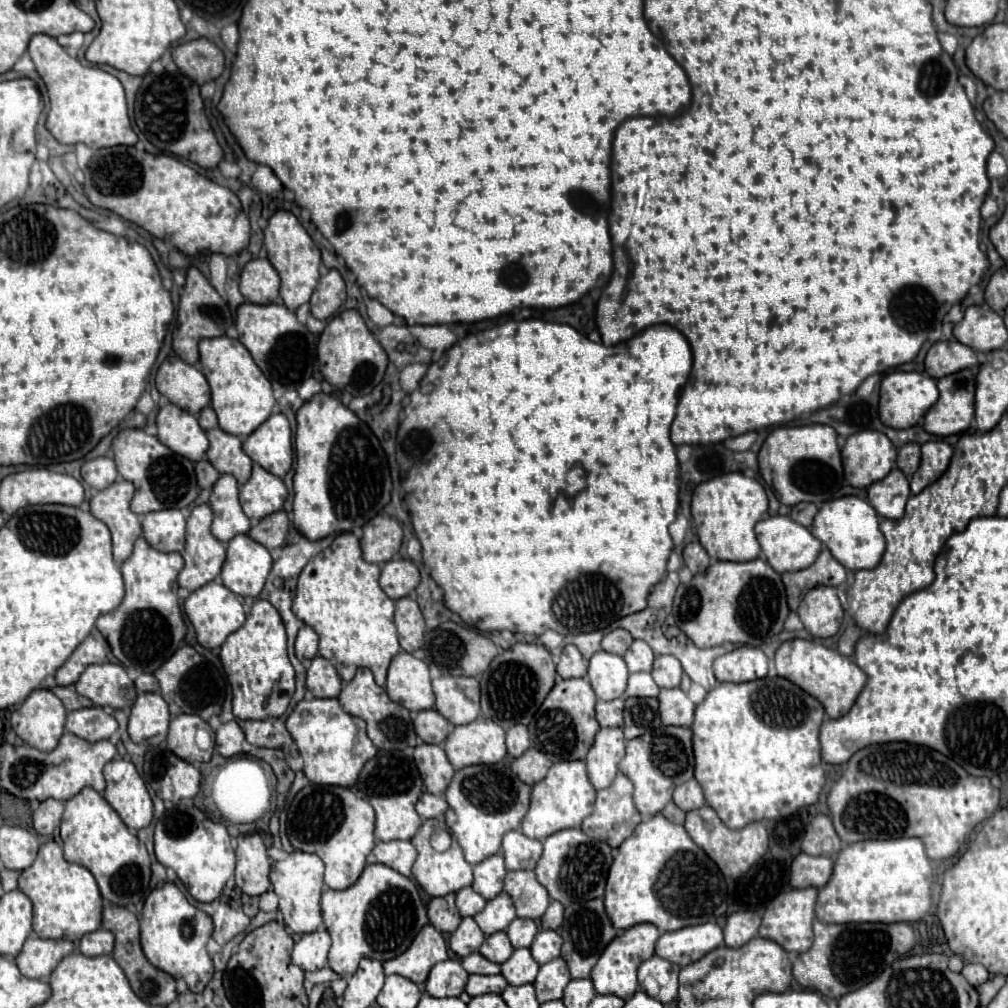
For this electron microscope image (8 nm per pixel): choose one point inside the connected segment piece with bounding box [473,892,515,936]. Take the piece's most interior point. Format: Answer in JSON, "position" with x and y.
{"position":[496,916]}

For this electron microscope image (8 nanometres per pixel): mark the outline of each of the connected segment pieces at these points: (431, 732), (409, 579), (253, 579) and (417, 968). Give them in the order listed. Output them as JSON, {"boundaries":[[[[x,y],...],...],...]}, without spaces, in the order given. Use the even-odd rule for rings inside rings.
{"boundaries":[[[[421,710],[413,720],[417,736],[427,744],[443,744],[449,734],[449,722],[437,710]]],[[[395,558],[381,568],[379,586],[391,600],[409,596],[417,588],[417,584],[419,584],[419,570],[411,560]]],[[[241,534],[227,546],[227,560],[221,570],[221,580],[231,592],[255,598],[265,584],[271,564],[273,560],[269,550],[247,534]]],[[[427,924],[401,956],[391,958],[383,964],[383,970],[385,974],[399,974],[415,984],[423,984],[431,966],[441,960],[447,960],[447,944],[443,934]]]]}

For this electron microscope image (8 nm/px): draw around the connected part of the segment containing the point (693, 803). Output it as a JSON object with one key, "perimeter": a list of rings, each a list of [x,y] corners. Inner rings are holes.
{"perimeter":[[[689,780],[689,782],[681,784],[681,786],[677,786],[675,792],[673,792],[673,802],[675,802],[683,812],[701,808],[701,806],[705,804],[705,800],[703,800],[703,790],[701,790],[701,786],[697,784],[697,780]]]}

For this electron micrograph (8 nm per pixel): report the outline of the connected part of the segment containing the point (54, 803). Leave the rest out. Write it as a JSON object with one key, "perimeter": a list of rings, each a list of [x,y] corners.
{"perimeter":[[[47,798],[45,802],[41,802],[39,808],[33,812],[35,832],[43,836],[51,836],[61,822],[61,814],[63,814],[63,804],[59,800]]]}

